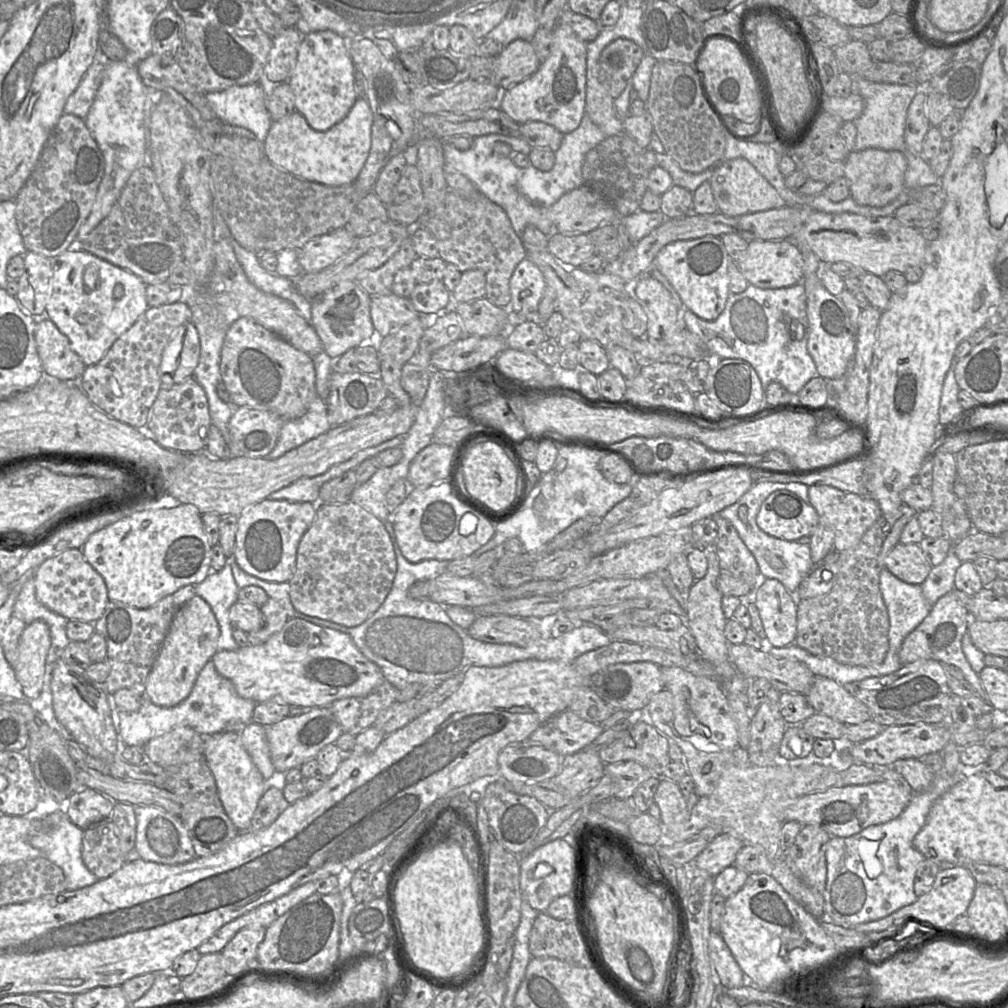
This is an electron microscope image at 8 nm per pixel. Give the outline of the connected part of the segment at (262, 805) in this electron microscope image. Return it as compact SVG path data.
M278 783L268 786L258 802L248 831L259 831L270 826L289 805Z

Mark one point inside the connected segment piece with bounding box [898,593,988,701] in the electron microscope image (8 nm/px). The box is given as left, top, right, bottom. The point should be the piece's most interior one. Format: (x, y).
(939, 636)

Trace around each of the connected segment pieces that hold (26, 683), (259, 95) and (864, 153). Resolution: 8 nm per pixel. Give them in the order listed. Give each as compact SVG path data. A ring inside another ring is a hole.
M42 620L27 625L21 634L14 672L27 699L35 700L41 694L50 645L50 629Z
M264 84L233 86L208 93L206 98L217 119L250 130L264 143L273 122L266 108Z
M877 148L850 151L844 163L844 177L849 183L850 197L859 205L883 207L893 201L903 189L907 161L899 151Z

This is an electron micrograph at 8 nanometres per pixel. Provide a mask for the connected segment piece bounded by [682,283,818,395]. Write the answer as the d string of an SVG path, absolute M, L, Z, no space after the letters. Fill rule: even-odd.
M803 283L777 289L762 289L749 284L742 293L729 294L723 312L715 320L703 320L690 310L685 309L682 323L686 329L697 335L703 343L708 352L707 358L704 359L710 368L724 359L741 359L753 367L763 390L770 383L776 382L789 393L797 395L807 382L818 376L815 363L807 350L808 320Z

